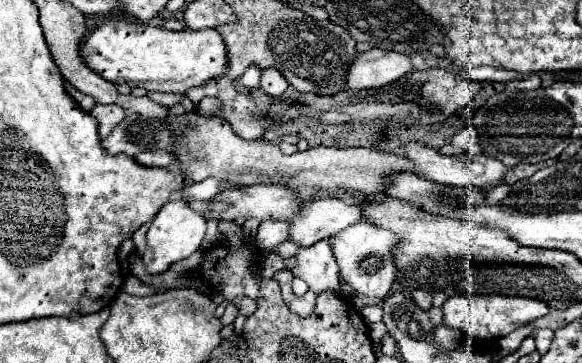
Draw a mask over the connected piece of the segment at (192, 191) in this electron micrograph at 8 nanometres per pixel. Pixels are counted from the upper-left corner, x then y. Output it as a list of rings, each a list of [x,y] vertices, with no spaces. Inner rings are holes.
[[[208,177],[200,183],[192,183],[186,185],[182,189],[182,197],[194,197],[194,199],[212,199],[214,195],[218,195],[222,191],[222,179],[214,179]]]

